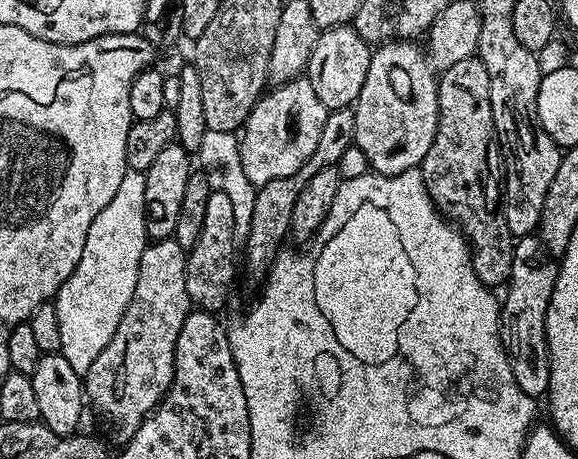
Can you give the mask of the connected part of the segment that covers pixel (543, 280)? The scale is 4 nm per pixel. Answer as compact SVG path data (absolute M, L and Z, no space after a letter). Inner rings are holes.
M536 234L520 236L513 244L513 264L507 280L509 292L506 293L505 299L503 295L503 306L500 308L500 329L505 351L509 355L511 372L519 388L536 401L540 400L549 389L549 346L545 340L545 322L547 305L551 301L551 293L557 284L558 266L558 260L547 253L547 249Z

